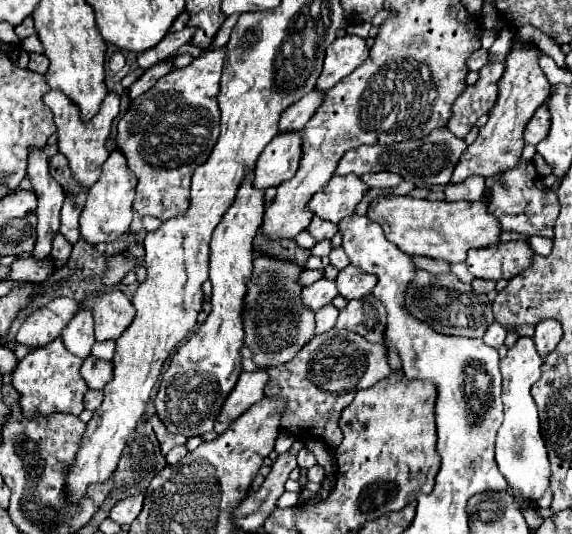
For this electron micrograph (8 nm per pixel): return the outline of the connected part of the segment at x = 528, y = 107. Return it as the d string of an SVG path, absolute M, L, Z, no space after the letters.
M521 40L513 42L509 54L505 56L505 72L499 80L497 102L489 110L487 124L479 128L479 136L461 156L451 182L463 182L469 176L491 178L497 176L499 172L513 170L521 164L521 150L525 146L523 142L525 124L551 94L551 84L547 82L545 74L539 68L539 56L541 52L533 42L521 42Z

